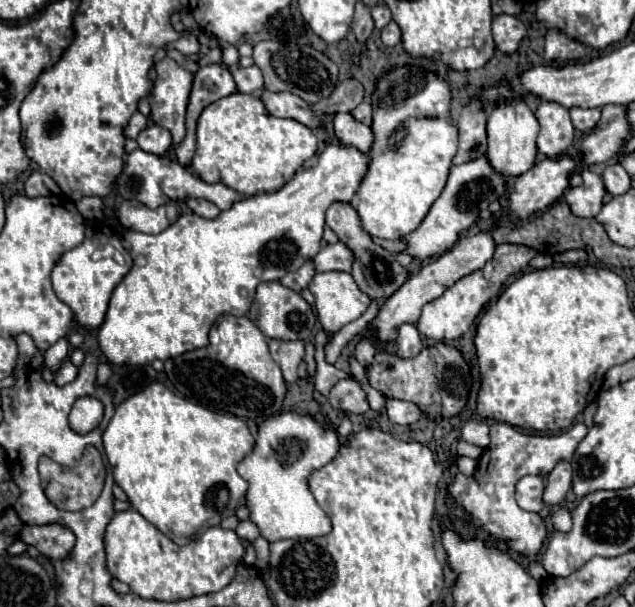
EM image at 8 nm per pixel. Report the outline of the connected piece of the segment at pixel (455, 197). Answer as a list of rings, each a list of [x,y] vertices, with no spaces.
[[[478,157],[478,161],[468,161],[466,165],[452,165],[442,195],[434,201],[432,209],[428,211],[420,227],[406,237],[408,241],[406,251],[412,257],[420,257],[420,259],[446,253],[456,243],[458,235],[476,221],[478,213],[482,209],[488,209],[492,201],[498,201],[504,195],[506,181],[508,177],[502,177],[490,169],[486,157]]]

